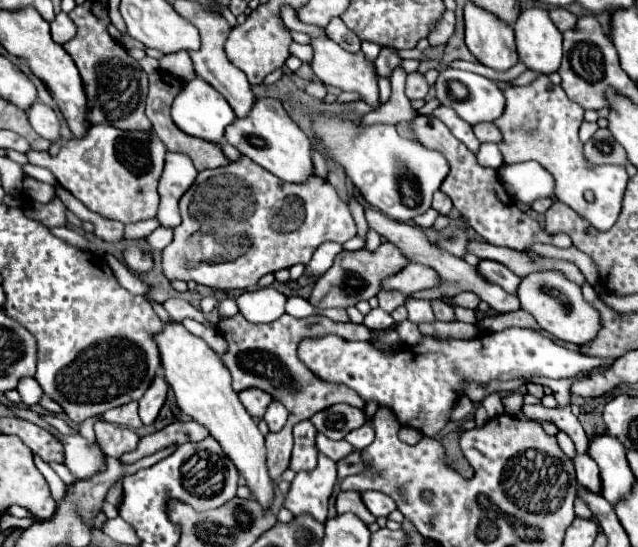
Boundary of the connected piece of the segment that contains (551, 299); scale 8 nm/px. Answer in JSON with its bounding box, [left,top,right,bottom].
[518,271,600,343]

